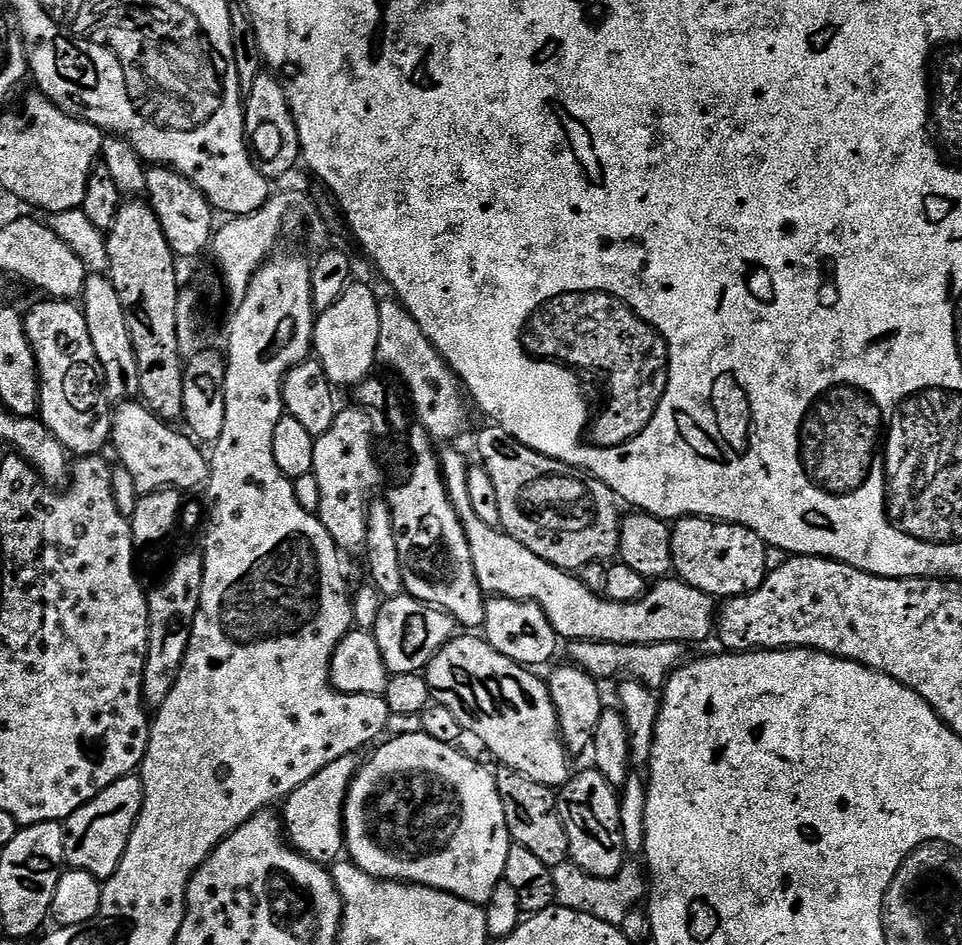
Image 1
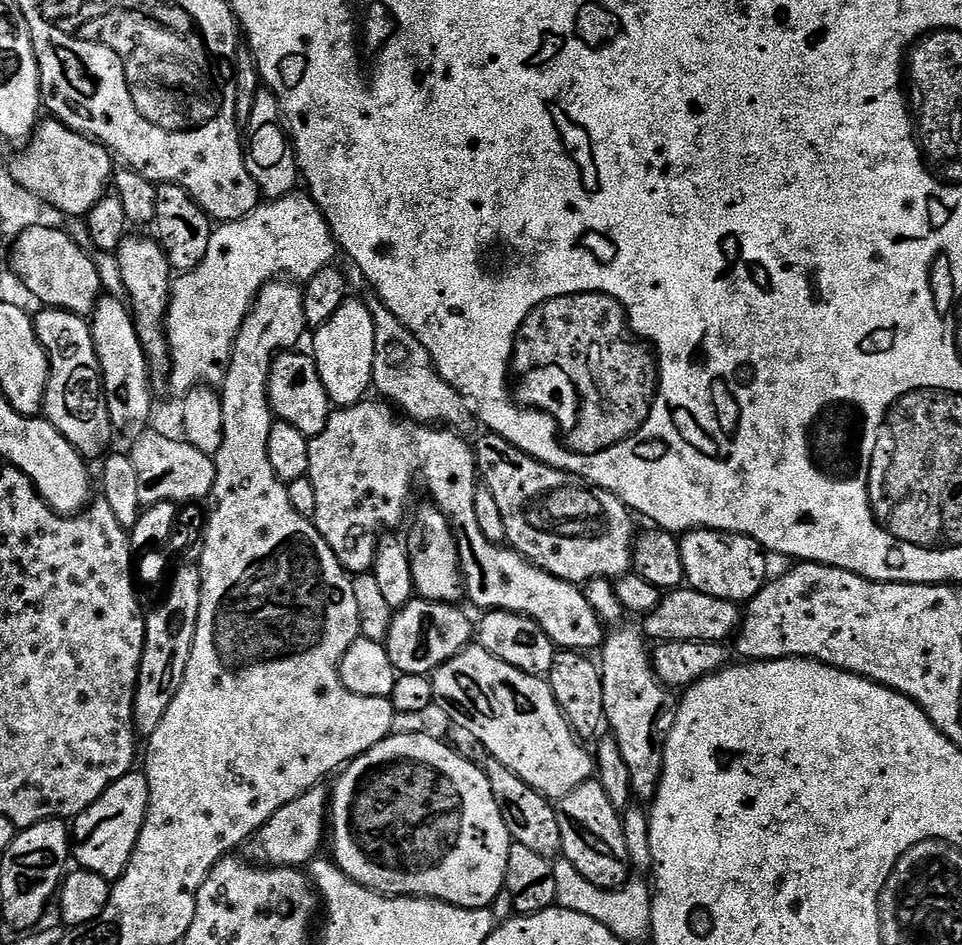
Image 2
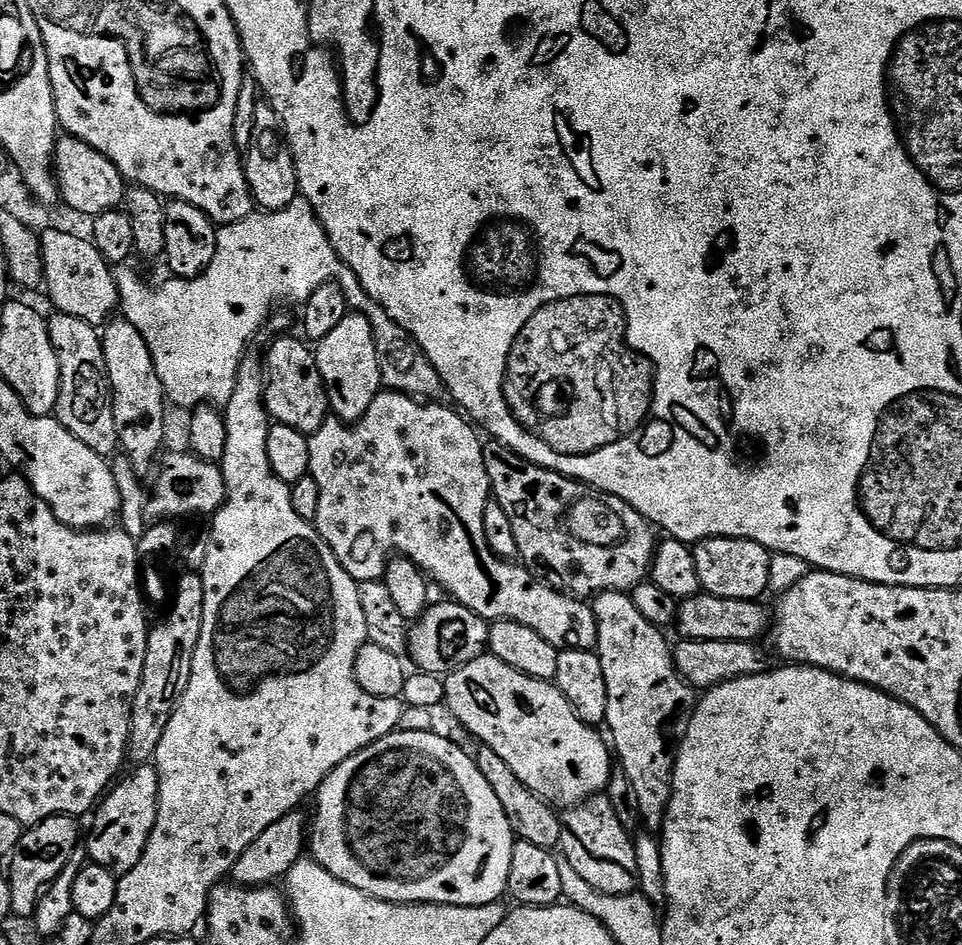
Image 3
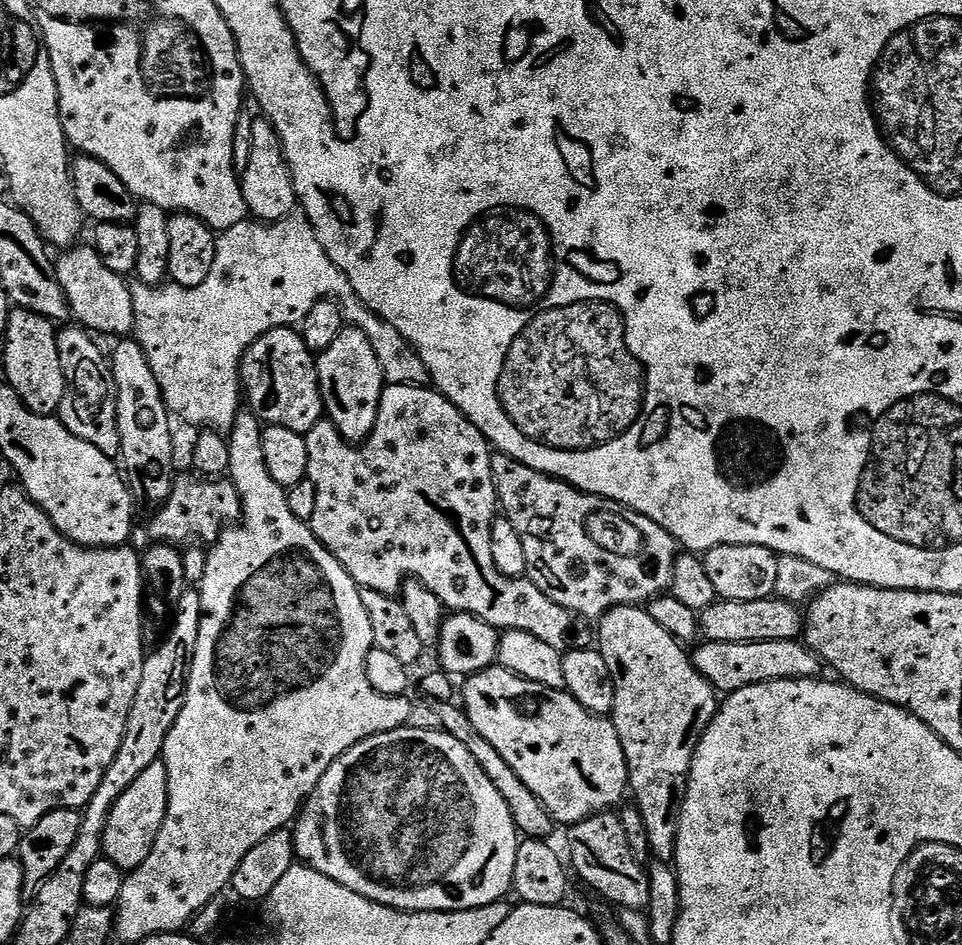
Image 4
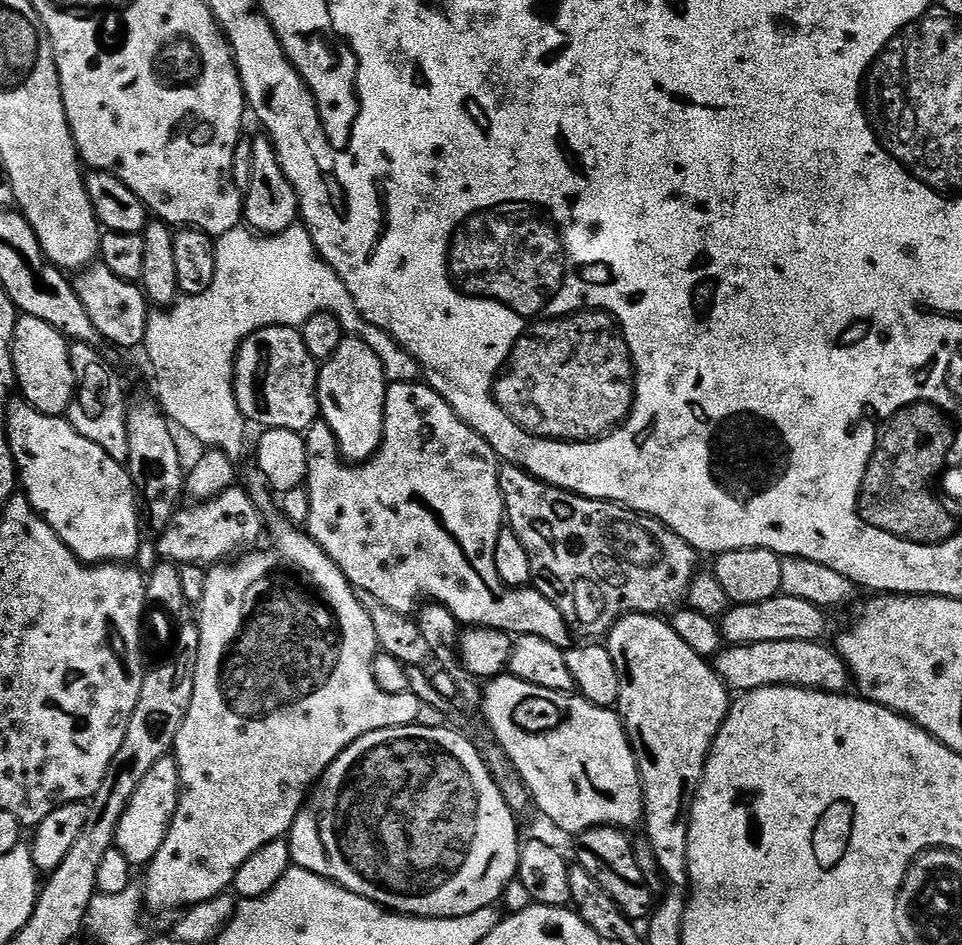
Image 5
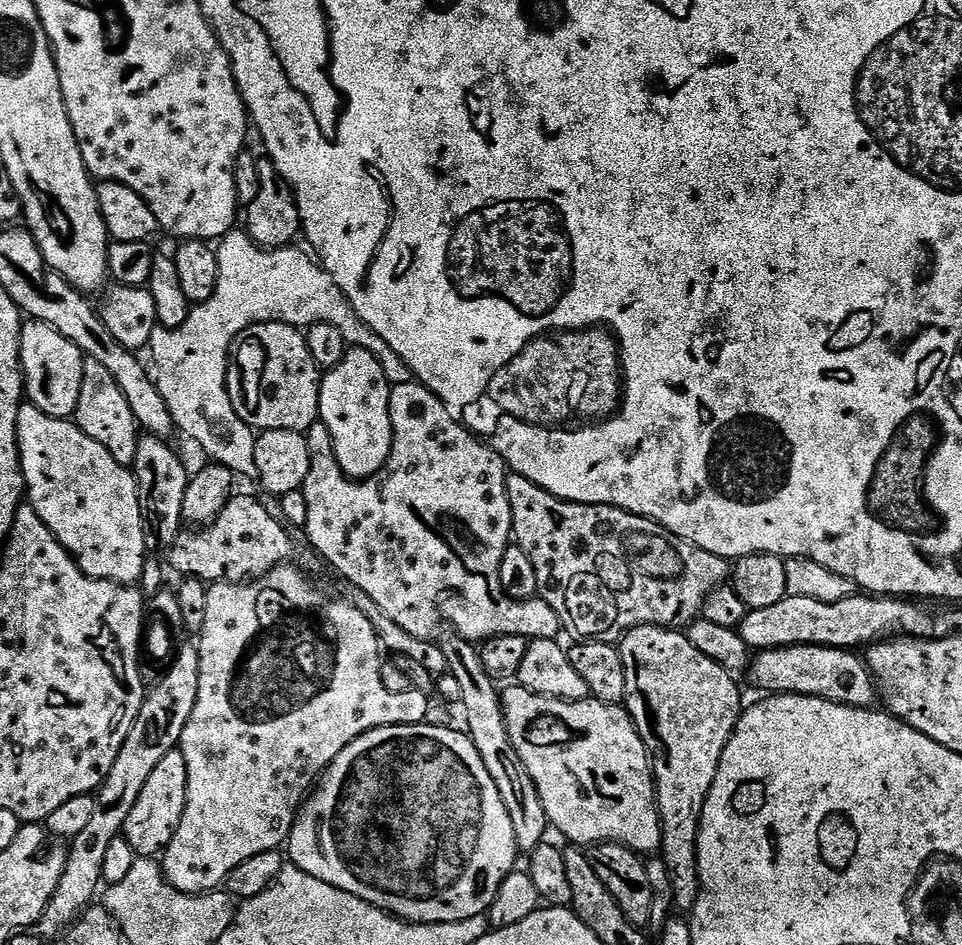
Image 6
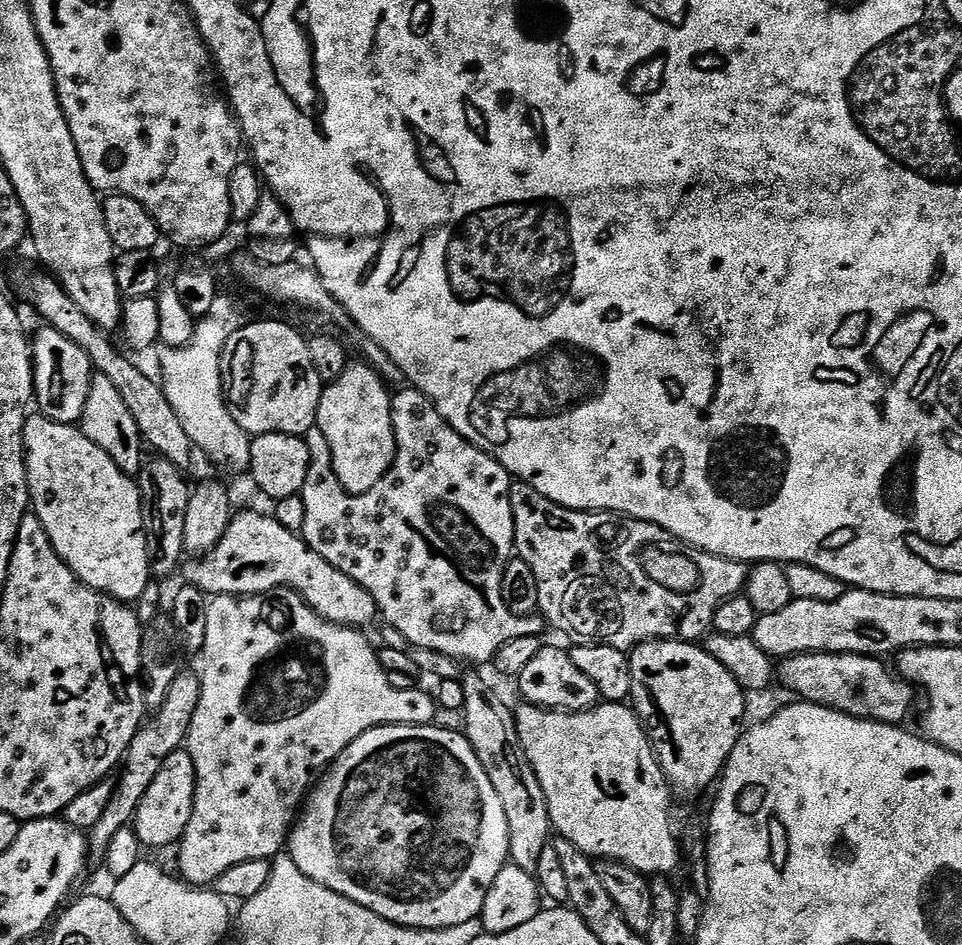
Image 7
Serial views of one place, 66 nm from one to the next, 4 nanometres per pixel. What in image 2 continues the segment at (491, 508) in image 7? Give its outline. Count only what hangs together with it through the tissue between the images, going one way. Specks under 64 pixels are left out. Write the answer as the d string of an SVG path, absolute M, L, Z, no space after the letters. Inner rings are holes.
M365 398L349 408L336 408L326 422L326 430L311 437L308 442L310 466L307 477L314 482L314 498L318 502L314 523L322 538L326 538L330 550L334 550L340 565L352 574L367 573L373 567L382 533L398 529L396 527L403 522L412 483L416 476L421 476L432 495L431 503L448 517L452 531L456 534L456 543L460 546L460 567L469 601L472 599L480 610L518 612L529 616L538 622L538 626L542 626L542 630L546 630L557 649L582 653L592 650L588 648L599 649L605 641L606 628L583 591L577 585L542 570L537 564L531 564L511 547L492 544L486 538L482 526L478 526L478 514L474 510L478 469L473 445L467 444L459 431L447 426L419 424L398 414L391 403L380 398L372 399Z

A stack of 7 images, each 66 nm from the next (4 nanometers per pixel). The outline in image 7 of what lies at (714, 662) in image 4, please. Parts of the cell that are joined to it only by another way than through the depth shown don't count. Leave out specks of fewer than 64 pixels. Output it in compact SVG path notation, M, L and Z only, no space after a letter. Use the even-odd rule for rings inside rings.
M811 652L797 656L785 656L775 665L774 676L784 688L793 692L793 697L801 701L826 706L830 710L838 710L842 714L850 714L863 720L877 720L883 724L903 725L904 719L912 712L912 703L917 693L913 685L899 679L891 667L888 668L883 659L875 656L859 656L858 654L842 654L841 652Z

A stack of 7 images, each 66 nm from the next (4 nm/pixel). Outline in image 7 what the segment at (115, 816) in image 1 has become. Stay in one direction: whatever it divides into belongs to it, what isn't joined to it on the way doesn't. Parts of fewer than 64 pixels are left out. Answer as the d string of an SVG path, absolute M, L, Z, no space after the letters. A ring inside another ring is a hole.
M186 750L170 754L166 762L162 762L162 770L158 770L154 782L150 782L150 790L146 790L142 802L138 802L138 810L130 827L135 830L141 845L148 848L168 848L179 845L184 837L186 826L190 822L190 814L194 810L194 794L196 793L196 771L194 758Z

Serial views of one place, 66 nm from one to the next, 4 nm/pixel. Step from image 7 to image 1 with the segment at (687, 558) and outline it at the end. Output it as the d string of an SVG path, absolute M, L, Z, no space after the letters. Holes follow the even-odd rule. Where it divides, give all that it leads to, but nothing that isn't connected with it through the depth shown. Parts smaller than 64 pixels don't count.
M488 426L480 432L476 448L480 451L482 467L488 471L494 481L494 490L498 494L498 514L500 528L507 532L526 550L534 550L538 558L573 574L588 563L607 561L607 556L615 557L620 546L621 505L618 498L597 476L583 472L560 460L550 458L514 438L498 426Z

